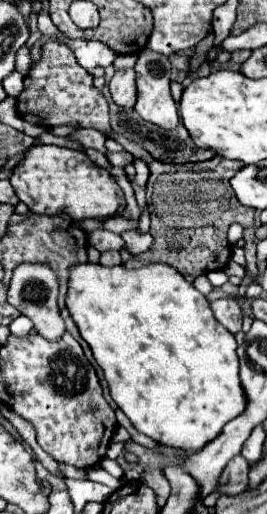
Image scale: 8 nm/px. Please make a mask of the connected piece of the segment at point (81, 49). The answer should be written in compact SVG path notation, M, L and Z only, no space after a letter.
M65 33L59 35L59 39L63 39L65 45L69 45L81 67L85 69L93 69L93 67L107 67L115 61L117 53L113 49L109 49L105 43L101 41L83 41L83 39L69 39Z

